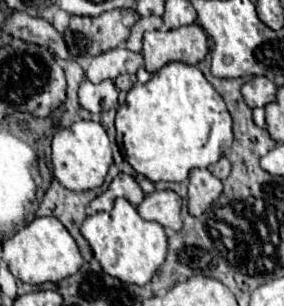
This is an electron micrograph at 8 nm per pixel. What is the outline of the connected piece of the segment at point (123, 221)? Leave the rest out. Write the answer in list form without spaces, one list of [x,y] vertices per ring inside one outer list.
[[[117,199],[109,213],[101,211],[89,215],[81,225],[81,235],[89,241],[103,271],[117,277],[124,285],[147,285],[167,255],[167,235],[163,227],[141,219],[137,209],[125,199]]]

